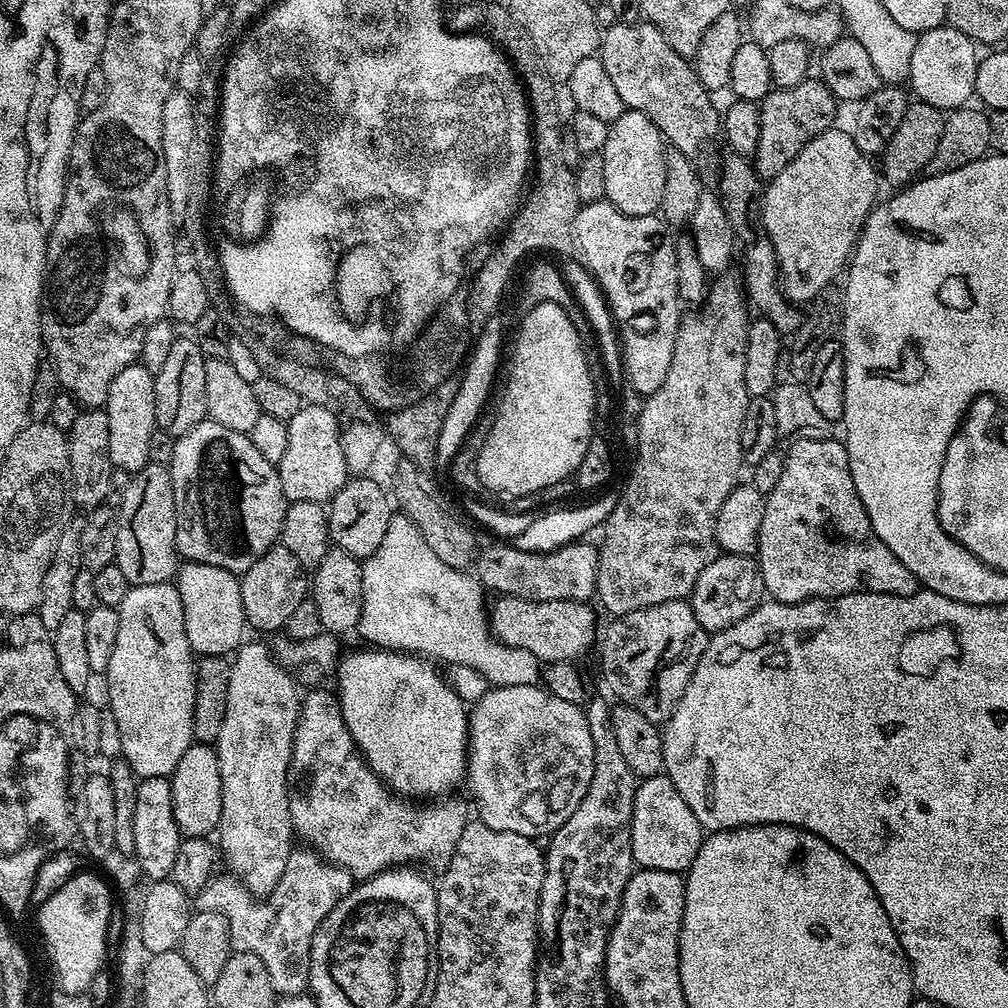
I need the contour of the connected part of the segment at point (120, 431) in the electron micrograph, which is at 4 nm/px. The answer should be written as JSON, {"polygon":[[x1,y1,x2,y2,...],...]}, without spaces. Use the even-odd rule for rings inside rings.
{"polygon":[[137,362,126,366,126,370,110,382,106,411,110,418,110,462,113,469,120,471,121,468,127,474,135,474,150,462,150,434,158,431,154,414,155,381,154,373]]}

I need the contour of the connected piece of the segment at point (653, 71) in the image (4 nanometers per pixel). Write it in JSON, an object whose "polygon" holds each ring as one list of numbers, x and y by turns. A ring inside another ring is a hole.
{"polygon":[[612,22,609,25,600,37,598,55,625,109,646,114,675,151,696,158,708,140,721,135,722,116,712,105,713,97,705,92,702,82,696,77,695,67,678,55,674,46,670,46,670,42,666,42,666,38,662,38,650,23]]}

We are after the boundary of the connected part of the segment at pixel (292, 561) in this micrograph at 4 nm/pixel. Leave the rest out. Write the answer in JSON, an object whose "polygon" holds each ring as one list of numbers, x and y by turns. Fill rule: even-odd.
{"polygon":[[274,546,262,558,258,558,258,562,254,562,254,566,250,566,250,570,246,570,240,576,240,589,242,590,242,610,244,618,249,629,257,628,260,632,276,632,287,629,290,622,290,614,294,614,294,610,299,606,310,592,310,576,306,569,298,562,298,558,294,558,294,554,290,554,290,550,286,550,282,546]]}

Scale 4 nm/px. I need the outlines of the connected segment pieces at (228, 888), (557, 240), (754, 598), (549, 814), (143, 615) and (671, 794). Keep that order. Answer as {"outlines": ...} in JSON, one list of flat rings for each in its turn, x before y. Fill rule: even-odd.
{"outlines":[[[300,846,292,851,290,858,286,862,286,870,282,870,282,878,278,878,278,886,274,886,274,890,269,892,263,898,257,898,231,874,213,875,212,881,204,887,201,892,195,893,194,904,197,909,206,912,220,912,226,918,226,922,230,926,230,938,232,939,232,946,235,951,249,952,250,954,258,954,258,959,262,962,262,966,266,966,266,974,270,978,270,986,272,991,276,993,277,997,283,998,285,996,299,996,309,991,310,985,308,979,310,978,310,950,312,949,312,939,318,930,318,926,326,918,326,914,330,914,330,910,334,910,334,906,338,902,342,902,342,898,346,898,346,894,350,894,354,887,354,877,347,868,342,868,338,864,330,864,318,852,309,850,307,847]],[[464,4,457,10,456,16,449,15,446,23,453,32,472,34,482,29,487,36,509,60,512,61,530,105,530,123,535,129,532,137,534,153,534,180,536,185,523,197,522,203,515,216,507,225,506,231,499,237,500,245,486,258,486,266,476,282,472,295,473,329,479,330,489,318,501,311,500,303,504,300,504,291,516,272,523,256,531,252,540,252,545,248,548,252,572,252,572,227,574,218,580,209,578,193,574,191,574,168,566,162,562,150,564,136,556,133,560,128,560,104,556,101,556,88,548,71,544,69,540,56,534,50,528,35,522,26,516,24,511,11,500,4,488,4,484,12,472,4],[484,24,484,28,482,27],[505,235,505,236,504,236],[504,236,504,237,503,237]],[[720,554,714,562,710,562,710,566,706,566,706,570,702,570,702,574,698,574,698,582,694,582,690,603,694,618,698,618,700,625,709,634,715,634,746,618,746,614,754,611,765,596,760,565,751,555]],[[539,683,527,684,526,686,502,686,501,688,492,686,480,701,471,705,468,714,468,767,466,769,466,788,472,791,471,803,474,805,475,815,486,826,494,830,510,830,514,834,531,836,533,838,551,837,552,833,557,832,578,810,582,798,586,798,586,790,590,790,590,778,594,774,594,746,590,742,590,726,585,709,579,704,562,702,562,698,554,698,548,689]],[[172,582,167,584,137,584,129,587,126,598,122,598,119,610,118,642,114,642,114,655,110,658,106,679,108,679,108,700,112,703,110,714,117,720,118,732,121,734,122,758,130,765,132,772,140,780,158,778,159,776,171,777,172,772,178,766,178,762,182,762,182,754,186,754,188,747,194,743,192,723,194,722,194,706,196,705,196,665,198,660,186,638,180,595,175,583]],[[667,774,645,776,637,783,630,838,632,859,640,868,687,873,705,835,698,818,694,818,694,810,686,806,686,798,678,794,674,782]]]}

